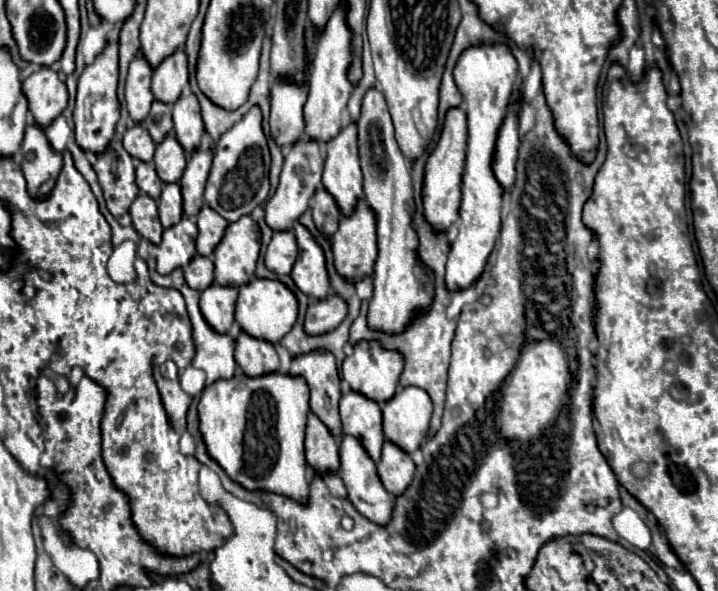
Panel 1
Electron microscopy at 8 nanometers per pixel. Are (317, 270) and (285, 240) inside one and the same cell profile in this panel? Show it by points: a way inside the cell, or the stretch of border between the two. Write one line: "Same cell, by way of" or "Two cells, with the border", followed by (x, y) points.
Two cells, with the border (290, 274), (293, 265), (295, 264), (295, 261), (298, 257), (297, 238), (295, 237), (295, 232), (292, 230)

